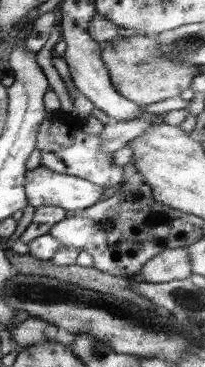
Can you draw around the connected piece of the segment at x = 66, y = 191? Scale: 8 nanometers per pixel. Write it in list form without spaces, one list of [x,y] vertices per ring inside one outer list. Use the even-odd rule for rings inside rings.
[[[45,165],[27,170],[25,192],[29,205],[35,208],[50,205],[68,211],[78,211],[97,204],[103,187],[89,181],[53,172]]]

